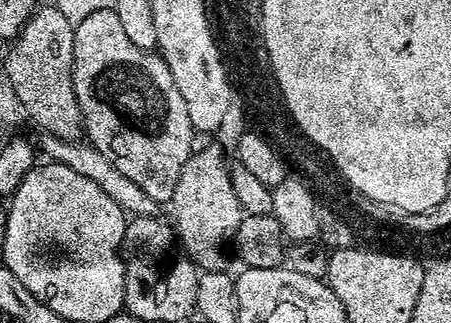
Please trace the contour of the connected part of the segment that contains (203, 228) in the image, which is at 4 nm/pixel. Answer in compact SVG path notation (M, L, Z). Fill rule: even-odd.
M204 146L195 151L178 176L174 196L170 203L171 221L183 253L195 262L201 271L225 269L228 254L224 249L233 245L238 224L244 218L244 210L234 196L230 162L216 146Z

